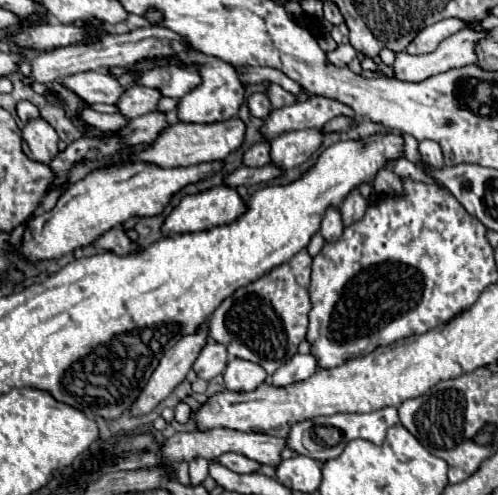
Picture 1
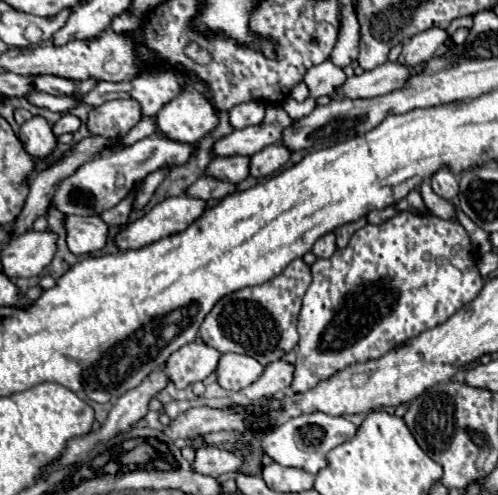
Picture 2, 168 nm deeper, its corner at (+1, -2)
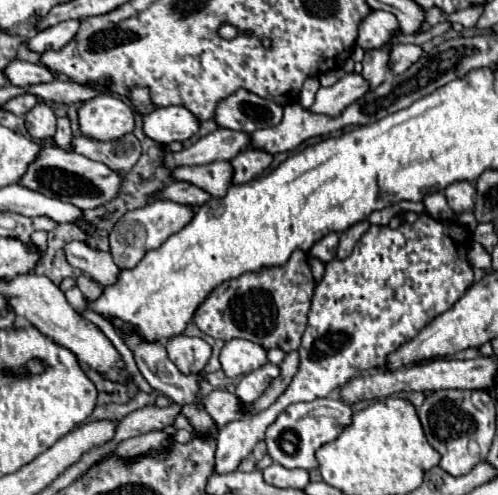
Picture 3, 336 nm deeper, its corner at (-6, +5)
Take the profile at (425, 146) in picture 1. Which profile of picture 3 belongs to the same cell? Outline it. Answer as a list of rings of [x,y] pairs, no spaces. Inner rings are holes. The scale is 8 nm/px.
[[[455,182],[445,188],[445,196],[449,206],[455,212],[467,212],[467,210],[473,210],[475,186],[471,182]]]

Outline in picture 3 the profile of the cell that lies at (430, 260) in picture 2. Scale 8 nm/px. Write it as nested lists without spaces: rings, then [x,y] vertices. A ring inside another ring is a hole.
[[[423,212],[415,224],[401,224],[395,230],[373,224],[355,244],[351,256],[327,262],[325,274],[315,286],[309,322],[299,346],[299,372],[273,406],[221,428],[215,472],[237,470],[283,408],[295,402],[327,398],[355,376],[383,368],[393,350],[415,338],[435,316],[447,312],[473,284],[467,250],[469,234],[465,228],[439,222]]]

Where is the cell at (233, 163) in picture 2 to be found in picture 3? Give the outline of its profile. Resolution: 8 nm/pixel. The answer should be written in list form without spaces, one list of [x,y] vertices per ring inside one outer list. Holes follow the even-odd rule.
[[[211,162],[211,164],[199,164],[199,166],[183,166],[173,172],[175,180],[191,182],[211,196],[225,196],[227,188],[233,182],[233,168],[231,162]]]

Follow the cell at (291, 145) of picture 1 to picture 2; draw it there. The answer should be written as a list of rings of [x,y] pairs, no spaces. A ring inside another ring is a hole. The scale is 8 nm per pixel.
[[[268,145],[262,151],[258,151],[256,155],[250,157],[250,175],[260,179],[260,177],[268,177],[274,171],[278,171],[290,157],[290,151],[284,145]]]

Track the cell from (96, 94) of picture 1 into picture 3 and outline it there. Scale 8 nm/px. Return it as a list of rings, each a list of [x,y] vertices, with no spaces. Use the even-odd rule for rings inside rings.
[[[13,60],[7,68],[5,74],[11,84],[15,86],[27,86],[27,84],[41,84],[41,82],[51,82],[55,76],[47,66],[41,64],[31,64],[23,60]]]

